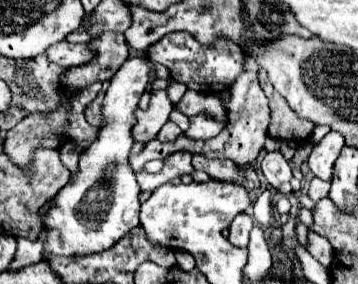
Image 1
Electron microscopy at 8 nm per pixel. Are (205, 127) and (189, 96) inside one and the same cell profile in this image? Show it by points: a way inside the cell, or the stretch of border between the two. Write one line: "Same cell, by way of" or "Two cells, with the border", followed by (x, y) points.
Two cells, with the border (190, 118), (194, 115), (206, 114), (208, 117), (216, 118), (219, 122), (222, 122), (224, 125)

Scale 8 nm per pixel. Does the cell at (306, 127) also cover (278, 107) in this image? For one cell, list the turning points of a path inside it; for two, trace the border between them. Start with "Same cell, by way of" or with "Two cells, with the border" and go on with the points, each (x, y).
Same cell, by way of (292, 120)

